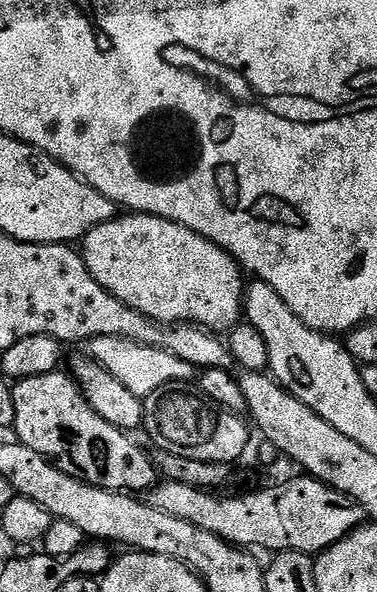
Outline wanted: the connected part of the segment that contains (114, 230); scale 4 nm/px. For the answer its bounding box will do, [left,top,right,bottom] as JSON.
[80,213,244,333]

